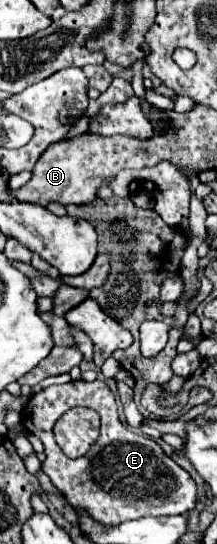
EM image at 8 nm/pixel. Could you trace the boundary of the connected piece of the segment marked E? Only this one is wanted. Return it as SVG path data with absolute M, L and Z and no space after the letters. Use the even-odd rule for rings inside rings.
M80 379L80 381L70 381L66 385L52 385L52 387L42 389L40 393L34 393L30 397L30 401L26 403L26 407L22 409L22 425L44 443L46 459L42 461L42 471L50 477L52 485L60 493L64 493L66 501L72 507L76 507L78 511L88 511L100 523L106 523L106 525L114 527L118 523L138 519L138 517L148 517L148 515L186 515L196 503L196 483L192 481L192 477L180 465L176 465L160 449L160 445L156 441L148 439L148 437L142 437L136 431L130 431L128 427L124 427L120 423L116 399L114 399L110 387L104 381L86 383L86 381ZM72 407L96 409L96 413L100 415L100 423L102 423L102 431L100 431L96 443L80 459L66 457L62 453L62 449L58 447L58 443L54 441L54 433L52 433L54 423Z

